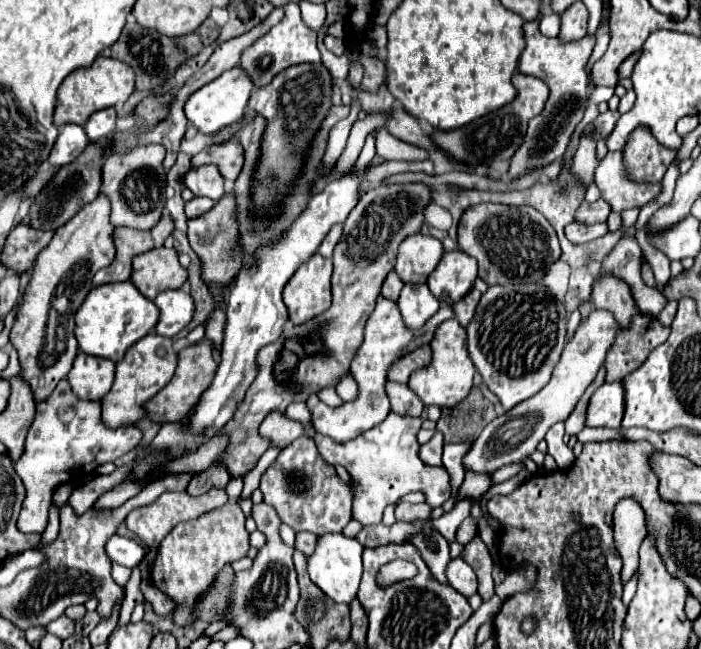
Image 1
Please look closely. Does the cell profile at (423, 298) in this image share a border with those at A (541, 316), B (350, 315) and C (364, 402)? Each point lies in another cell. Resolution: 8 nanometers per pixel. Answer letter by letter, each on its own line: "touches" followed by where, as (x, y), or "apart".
A: apart
B: apart
C: touches (406, 324)

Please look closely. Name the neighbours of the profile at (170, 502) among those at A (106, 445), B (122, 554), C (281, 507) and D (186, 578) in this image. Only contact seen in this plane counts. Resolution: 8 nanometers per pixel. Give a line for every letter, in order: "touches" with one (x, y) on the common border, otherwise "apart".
A: apart
B: touches (143, 544)
C: apart
D: touches (190, 520)

